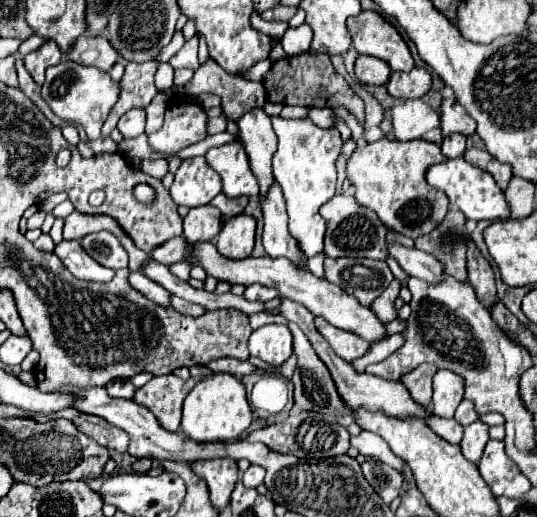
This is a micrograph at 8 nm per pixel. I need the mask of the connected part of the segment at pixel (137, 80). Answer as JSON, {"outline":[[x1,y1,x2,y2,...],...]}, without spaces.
{"outline":[[129,62,125,66,125,74,121,80,123,90,121,90,119,102,111,108,111,112,103,124,103,130,101,130,101,134,105,138,111,134,111,130,115,130,119,118,127,110,145,108,157,94,161,94,153,80,153,66,155,66,155,62,141,62,141,64]]}

